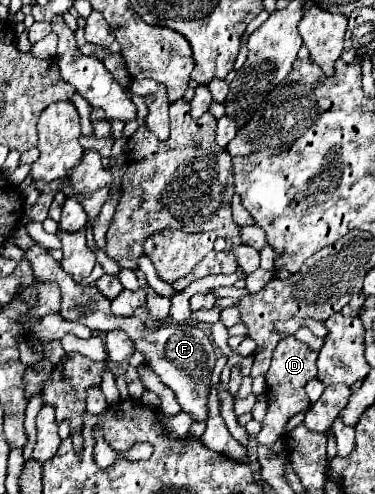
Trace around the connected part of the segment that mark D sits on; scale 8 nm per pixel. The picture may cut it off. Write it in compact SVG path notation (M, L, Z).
M294 336L284 338L284 342L280 342L280 346L276 348L276 354L272 358L272 366L266 374L266 396L268 396L268 414L262 420L262 430L258 432L256 440L258 444L266 444L272 446L284 432L284 426L288 422L288 418L296 416L298 412L306 412L310 408L310 398L304 392L304 386L318 378L318 368L316 368L316 360L318 360L318 352L310 350L304 342L296 340Z

